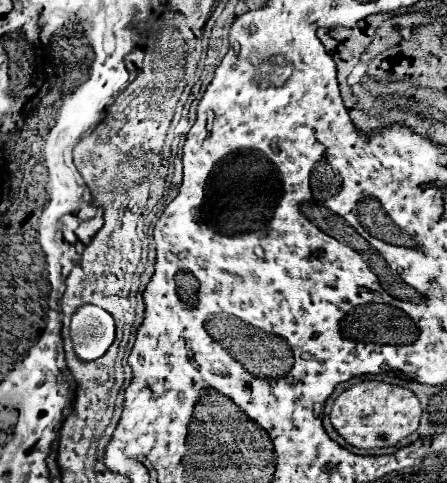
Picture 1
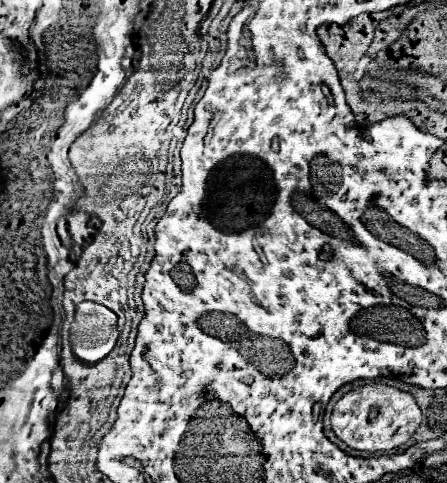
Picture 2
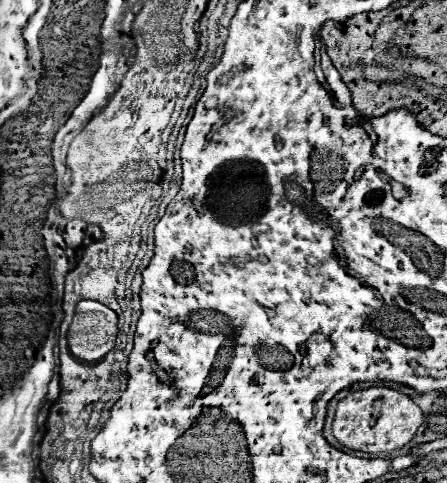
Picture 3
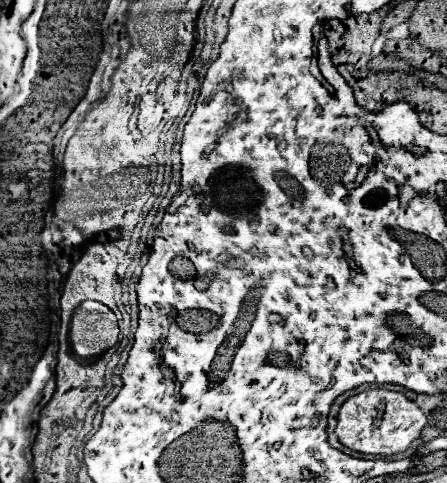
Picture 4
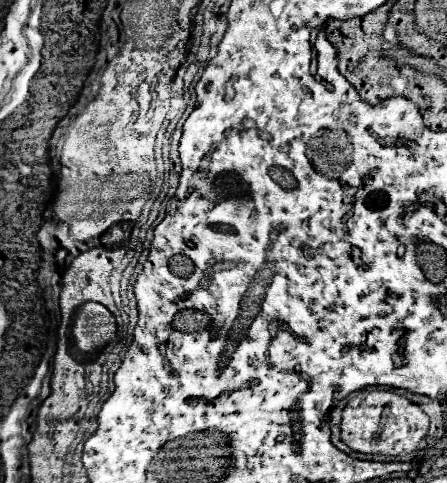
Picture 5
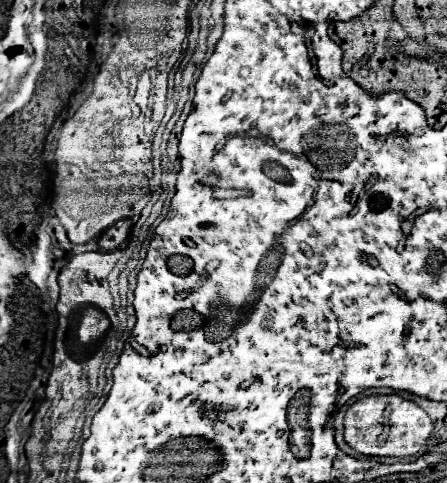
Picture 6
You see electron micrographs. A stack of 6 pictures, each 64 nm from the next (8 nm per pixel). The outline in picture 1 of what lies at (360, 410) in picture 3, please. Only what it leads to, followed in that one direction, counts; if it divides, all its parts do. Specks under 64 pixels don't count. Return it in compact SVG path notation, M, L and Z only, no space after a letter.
M364 380L344 390L334 400L330 420L336 432L350 446L372 450L372 448L396 446L400 440L404 440L418 428L420 416L422 416L420 402L408 388L386 384L386 382L376 382L376 380Z

